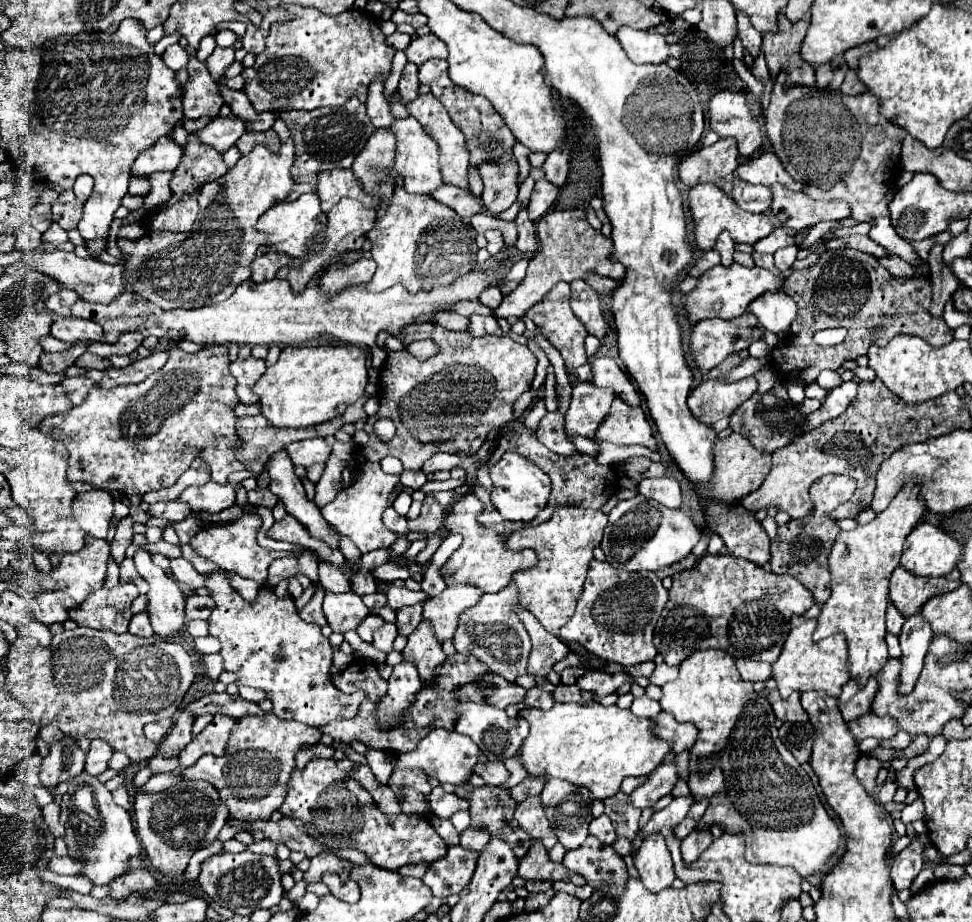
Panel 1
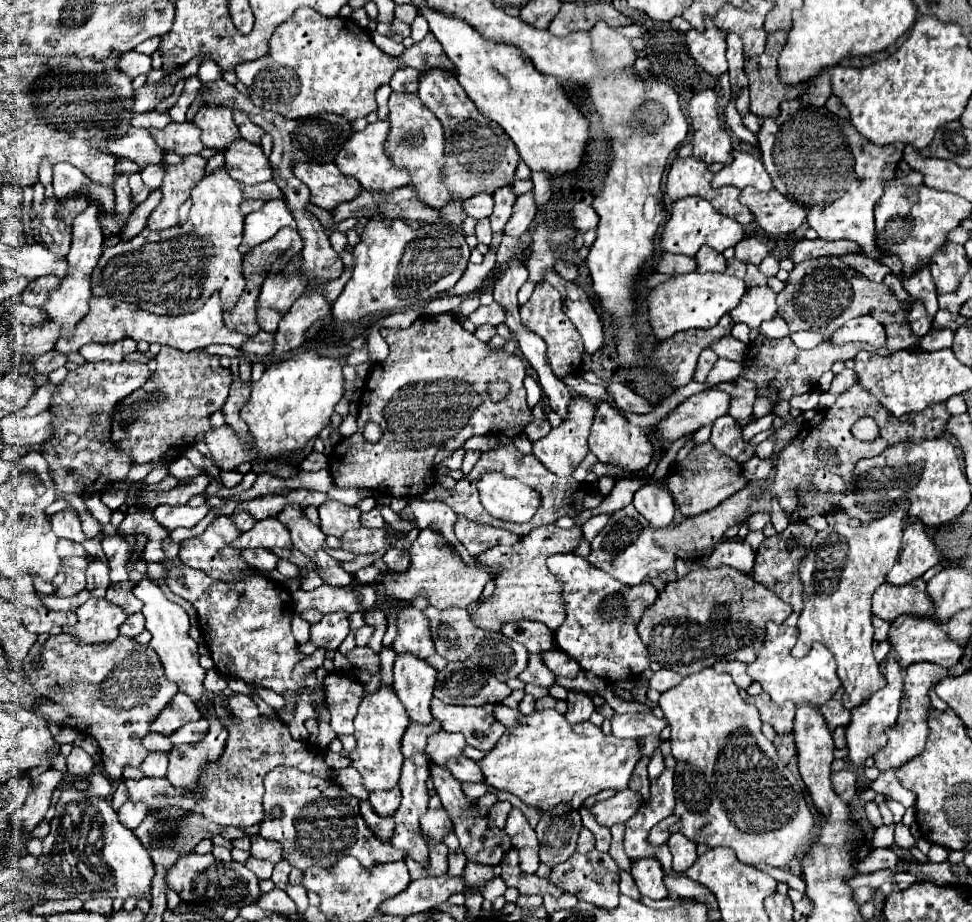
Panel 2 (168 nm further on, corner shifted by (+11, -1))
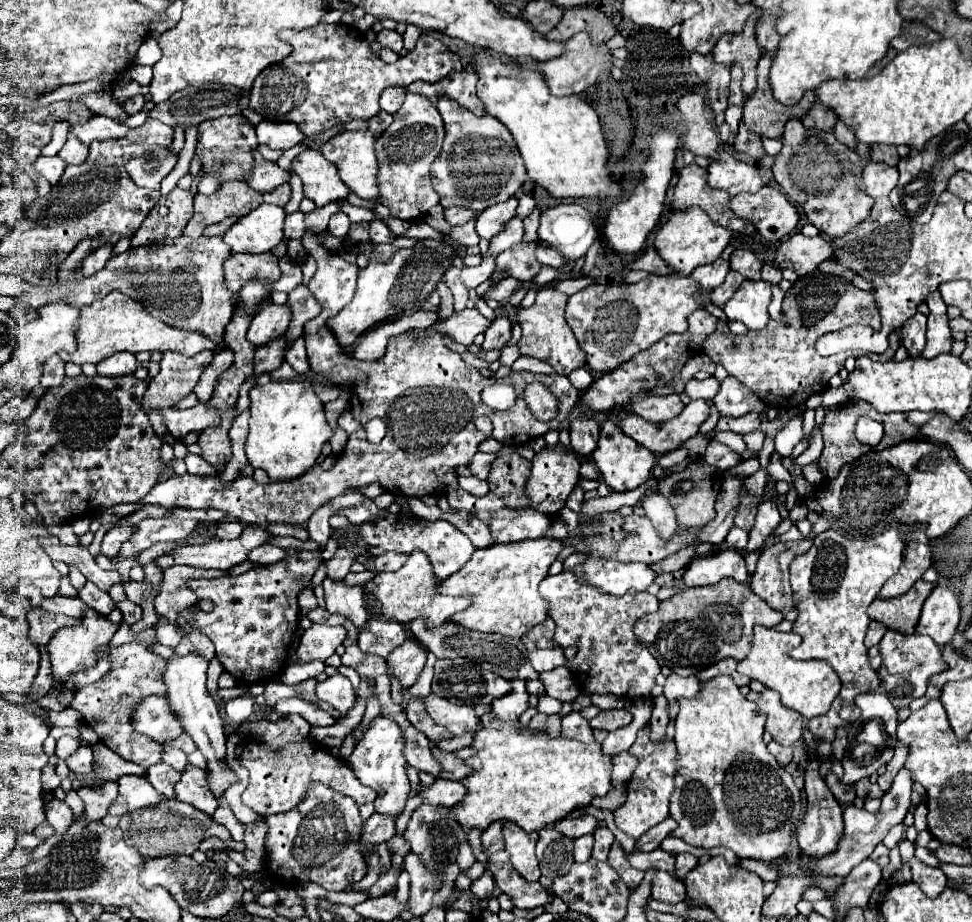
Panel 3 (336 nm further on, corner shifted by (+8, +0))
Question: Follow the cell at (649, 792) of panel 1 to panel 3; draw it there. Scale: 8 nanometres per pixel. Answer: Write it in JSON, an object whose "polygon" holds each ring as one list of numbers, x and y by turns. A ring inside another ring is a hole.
{"polygon":[[582,815,578,819,562,819,554,825,554,829,558,829,566,837,576,839,576,837,582,837,586,833,594,833,596,825,598,825,598,819,594,815]]}

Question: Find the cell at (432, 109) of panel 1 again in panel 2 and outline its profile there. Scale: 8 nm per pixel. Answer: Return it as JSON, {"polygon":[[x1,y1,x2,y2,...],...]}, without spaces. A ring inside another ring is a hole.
{"polygon":[[393,92,389,98,389,122,391,130,387,134,385,150,395,166,403,166,411,174,411,186,419,194,419,200,431,208,443,208,451,202,445,184,441,182,439,174,443,170,443,126,437,116,423,106,417,94,407,92]]}

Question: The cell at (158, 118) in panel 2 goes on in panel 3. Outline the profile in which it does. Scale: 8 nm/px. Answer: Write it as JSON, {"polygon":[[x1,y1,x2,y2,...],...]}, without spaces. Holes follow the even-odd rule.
{"polygon":[[90,93,88,97,84,97,84,105,90,107,94,113,108,115,122,123,128,119,128,113,122,109,122,105,110,101,110,95,106,95,106,93]]}

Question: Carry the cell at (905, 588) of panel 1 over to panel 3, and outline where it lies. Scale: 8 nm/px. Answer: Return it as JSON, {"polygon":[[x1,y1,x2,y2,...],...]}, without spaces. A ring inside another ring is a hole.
{"polygon":[[920,579,912,585,908,593,900,597,894,597,894,599,876,597,868,607,868,613,874,621,884,623,888,629,914,633,920,619,922,605,932,589,934,589,932,583,926,583,924,579]]}

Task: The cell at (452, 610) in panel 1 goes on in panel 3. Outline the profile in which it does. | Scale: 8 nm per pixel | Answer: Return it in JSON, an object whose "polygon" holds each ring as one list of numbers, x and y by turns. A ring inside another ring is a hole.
{"polygon":[[406,637,404,643,388,655,388,673,394,673,402,689,408,689,424,669,426,655,428,651,414,637]]}

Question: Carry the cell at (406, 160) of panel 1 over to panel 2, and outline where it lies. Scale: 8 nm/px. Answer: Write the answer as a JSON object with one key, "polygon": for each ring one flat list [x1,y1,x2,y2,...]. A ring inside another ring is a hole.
{"polygon":[[389,122,369,124,365,130,351,134,351,138,343,144,343,150,339,150,339,154,335,156,335,164,341,170,341,174,349,176,349,178,355,178,369,192,391,192,399,186,409,184,407,170,395,168,393,162,387,158,387,154,383,150,387,130,389,130]]}

